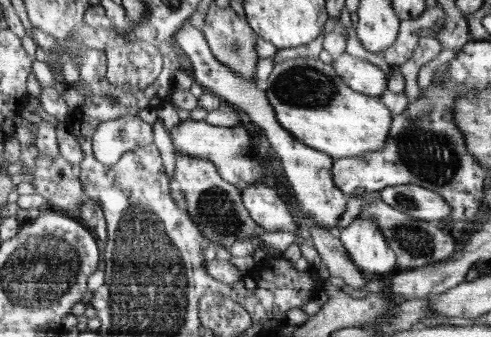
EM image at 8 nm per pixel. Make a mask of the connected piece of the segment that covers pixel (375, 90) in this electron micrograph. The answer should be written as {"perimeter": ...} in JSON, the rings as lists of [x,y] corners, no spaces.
{"perimeter":[[[346,51],[331,62],[336,74],[346,82],[348,88],[371,97],[381,97],[388,88],[388,78],[378,66],[358,59]]]}

